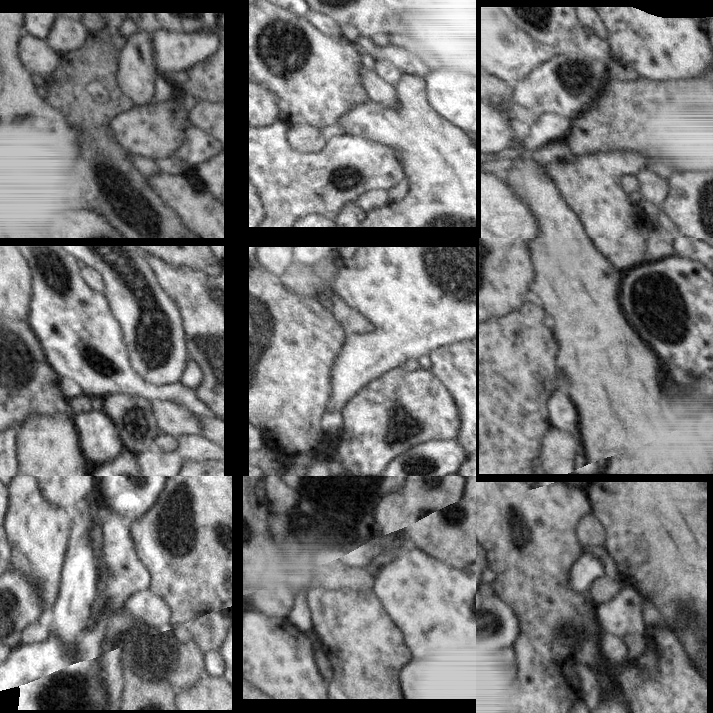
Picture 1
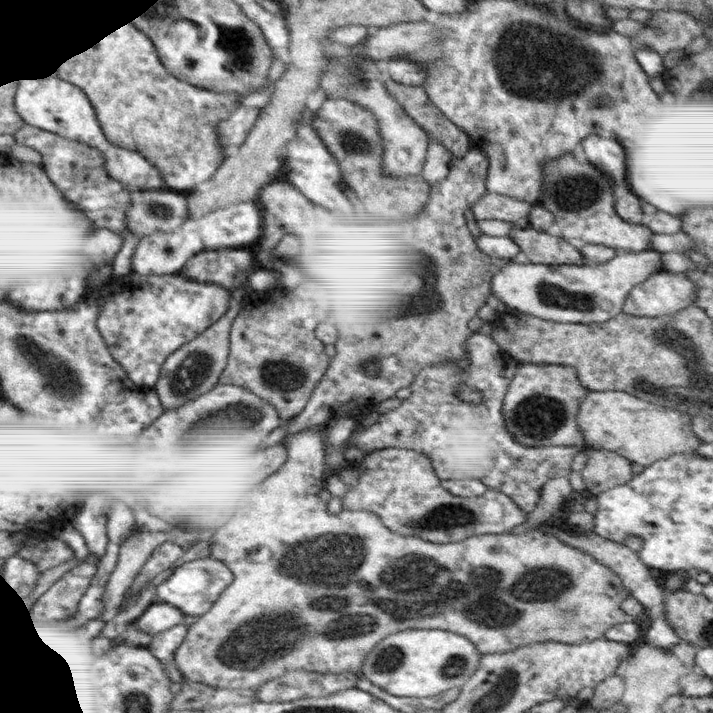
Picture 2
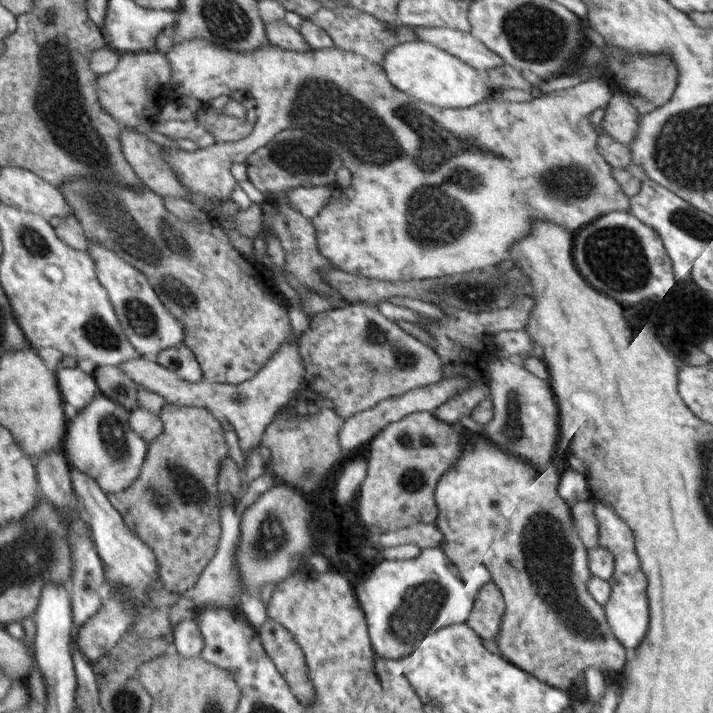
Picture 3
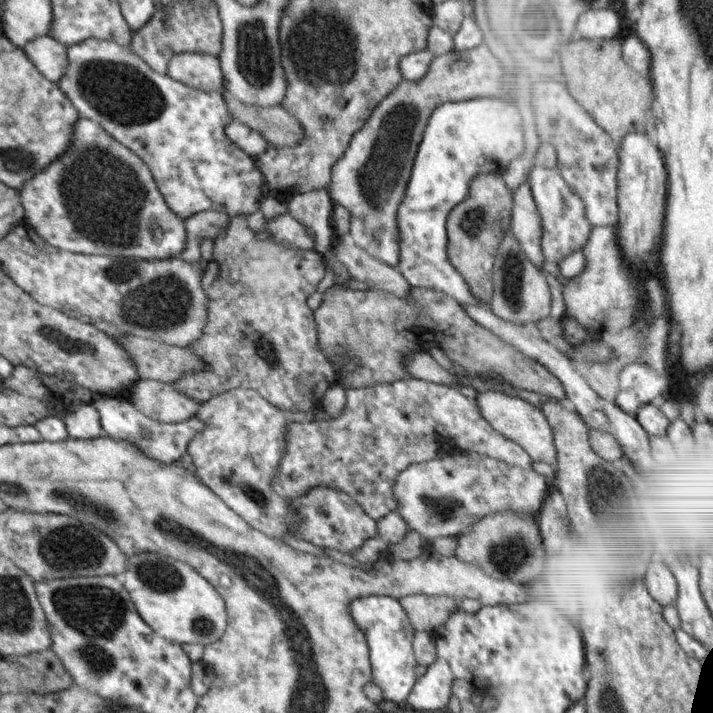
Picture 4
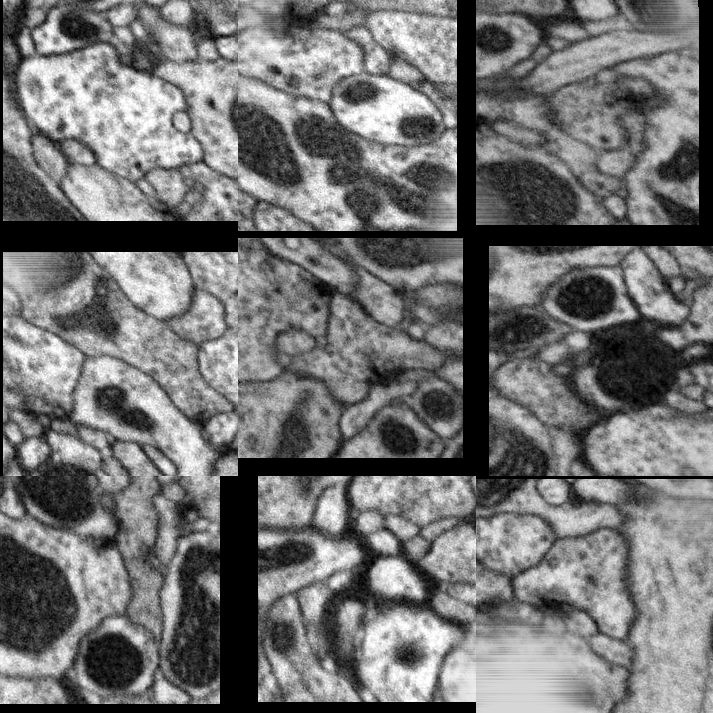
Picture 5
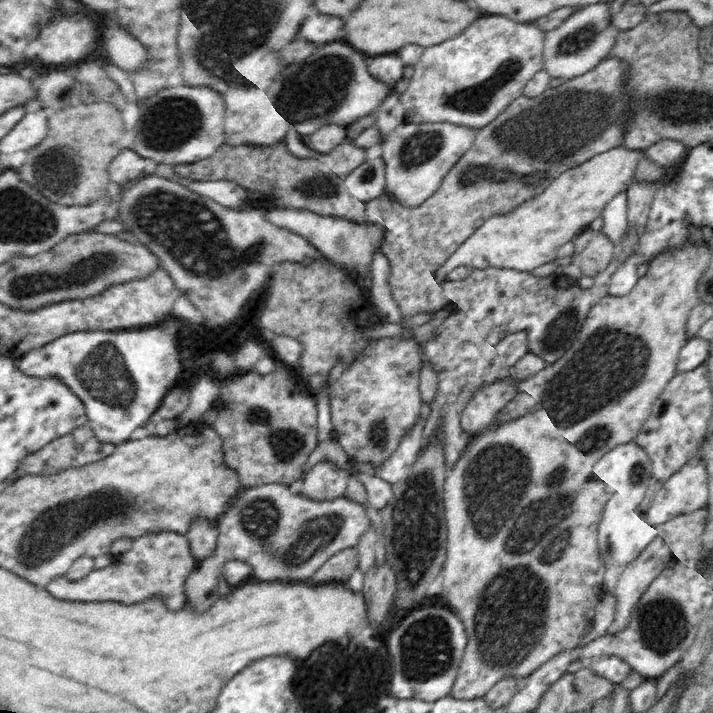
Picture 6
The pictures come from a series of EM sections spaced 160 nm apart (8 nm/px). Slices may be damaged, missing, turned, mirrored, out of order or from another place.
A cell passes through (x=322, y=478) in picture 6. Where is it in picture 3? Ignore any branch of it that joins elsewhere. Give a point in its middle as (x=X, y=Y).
(x=360, y=429)

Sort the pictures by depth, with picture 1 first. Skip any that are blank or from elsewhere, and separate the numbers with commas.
1, 3, 6, 5, 2, 4

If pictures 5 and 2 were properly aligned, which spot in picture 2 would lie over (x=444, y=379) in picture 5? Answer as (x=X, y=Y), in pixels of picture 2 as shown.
(x=264, y=433)

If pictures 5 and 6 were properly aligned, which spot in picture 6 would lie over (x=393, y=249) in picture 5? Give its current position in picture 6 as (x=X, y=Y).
(x=485, y=494)

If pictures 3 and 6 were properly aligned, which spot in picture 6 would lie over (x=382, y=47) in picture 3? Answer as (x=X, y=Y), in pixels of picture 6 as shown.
(x=654, y=433)

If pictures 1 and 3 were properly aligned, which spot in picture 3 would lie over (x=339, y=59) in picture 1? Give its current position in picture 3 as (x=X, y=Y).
(x=281, y=37)

